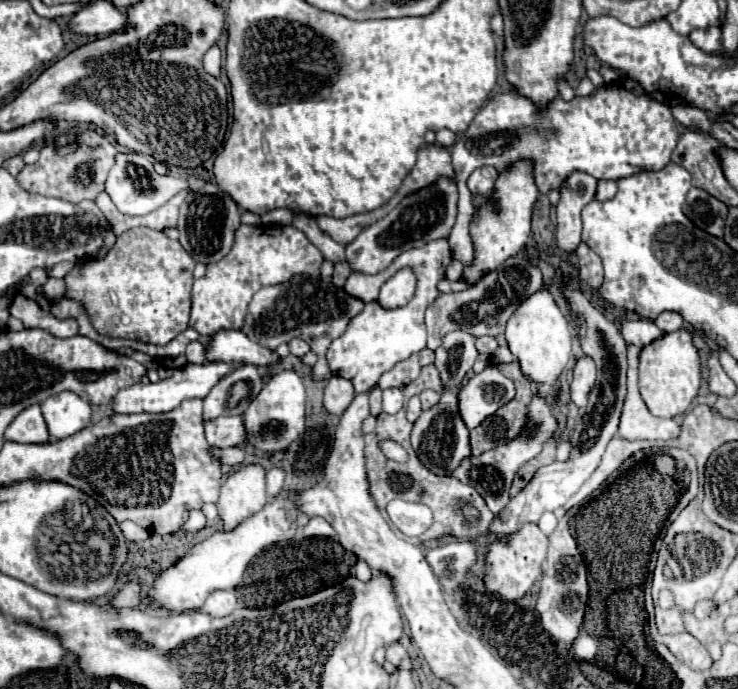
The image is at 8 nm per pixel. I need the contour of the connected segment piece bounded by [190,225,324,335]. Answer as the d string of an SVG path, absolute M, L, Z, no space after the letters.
M240 225L232 251L222 261L208 265L206 275L194 281L190 327L202 335L214 335L218 329L240 329L246 307L260 287L286 283L296 273L306 273L320 279L322 261L324 255L320 249L292 225L282 229Z

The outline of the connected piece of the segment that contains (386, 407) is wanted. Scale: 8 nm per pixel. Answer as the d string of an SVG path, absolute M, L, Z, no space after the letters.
M384 389L384 397L382 397L382 411L384 413L398 413L404 407L404 395L400 389Z

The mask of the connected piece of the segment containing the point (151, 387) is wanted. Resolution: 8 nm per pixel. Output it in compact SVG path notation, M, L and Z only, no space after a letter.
M208 363L208 365L184 365L180 369L174 369L172 377L158 381L158 383L136 383L132 387L126 387L118 391L118 395L112 401L112 411L122 413L122 415L132 415L132 413L166 413L170 409L176 409L182 401L186 399L204 399L210 389L224 377L228 375L236 363Z

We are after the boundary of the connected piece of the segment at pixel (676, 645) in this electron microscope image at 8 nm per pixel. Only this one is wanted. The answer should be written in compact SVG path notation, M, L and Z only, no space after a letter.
M688 631L678 635L668 635L664 637L664 643L674 653L674 657L678 657L690 669L708 669L712 665L712 657L708 655L708 651Z

